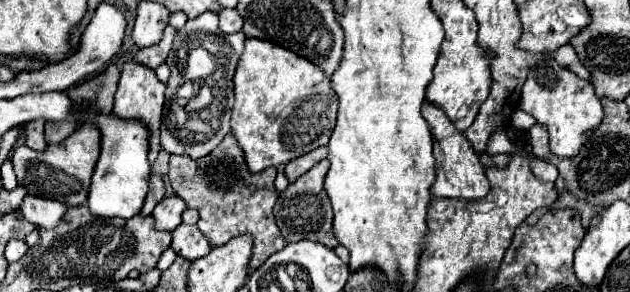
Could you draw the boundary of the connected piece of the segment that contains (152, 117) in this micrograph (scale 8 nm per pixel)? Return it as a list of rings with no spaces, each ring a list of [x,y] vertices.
[[[133,58],[123,62],[123,70],[121,70],[121,80],[119,80],[119,88],[115,94],[115,108],[113,114],[121,116],[121,118],[137,118],[137,120],[145,120],[145,124],[149,124],[151,136],[149,136],[149,160],[157,158],[159,152],[159,124],[161,124],[161,112],[163,112],[163,102],[165,102],[165,84],[159,82],[155,70],[135,62]]]

